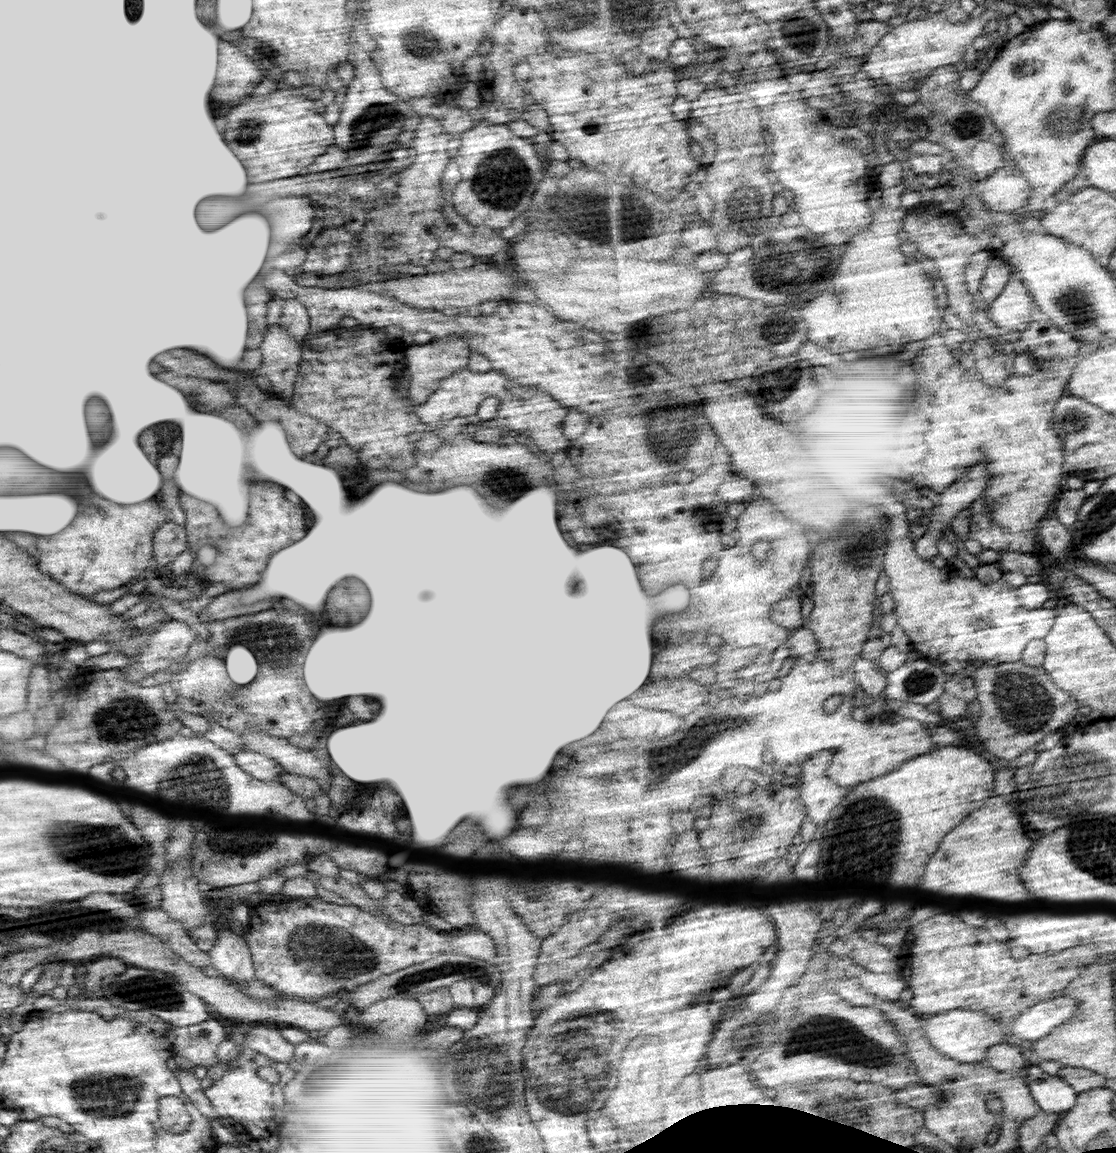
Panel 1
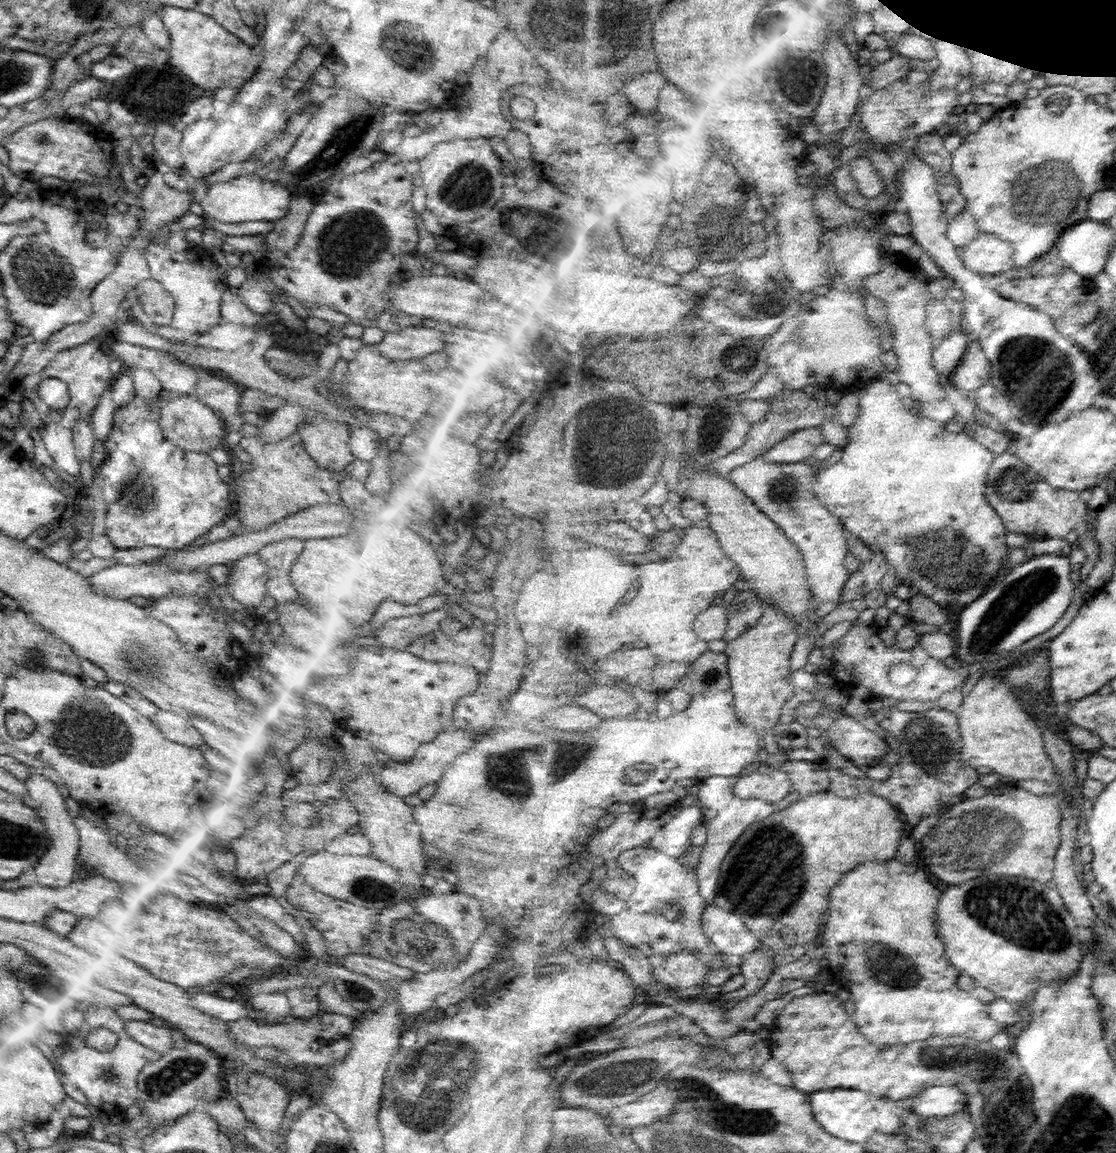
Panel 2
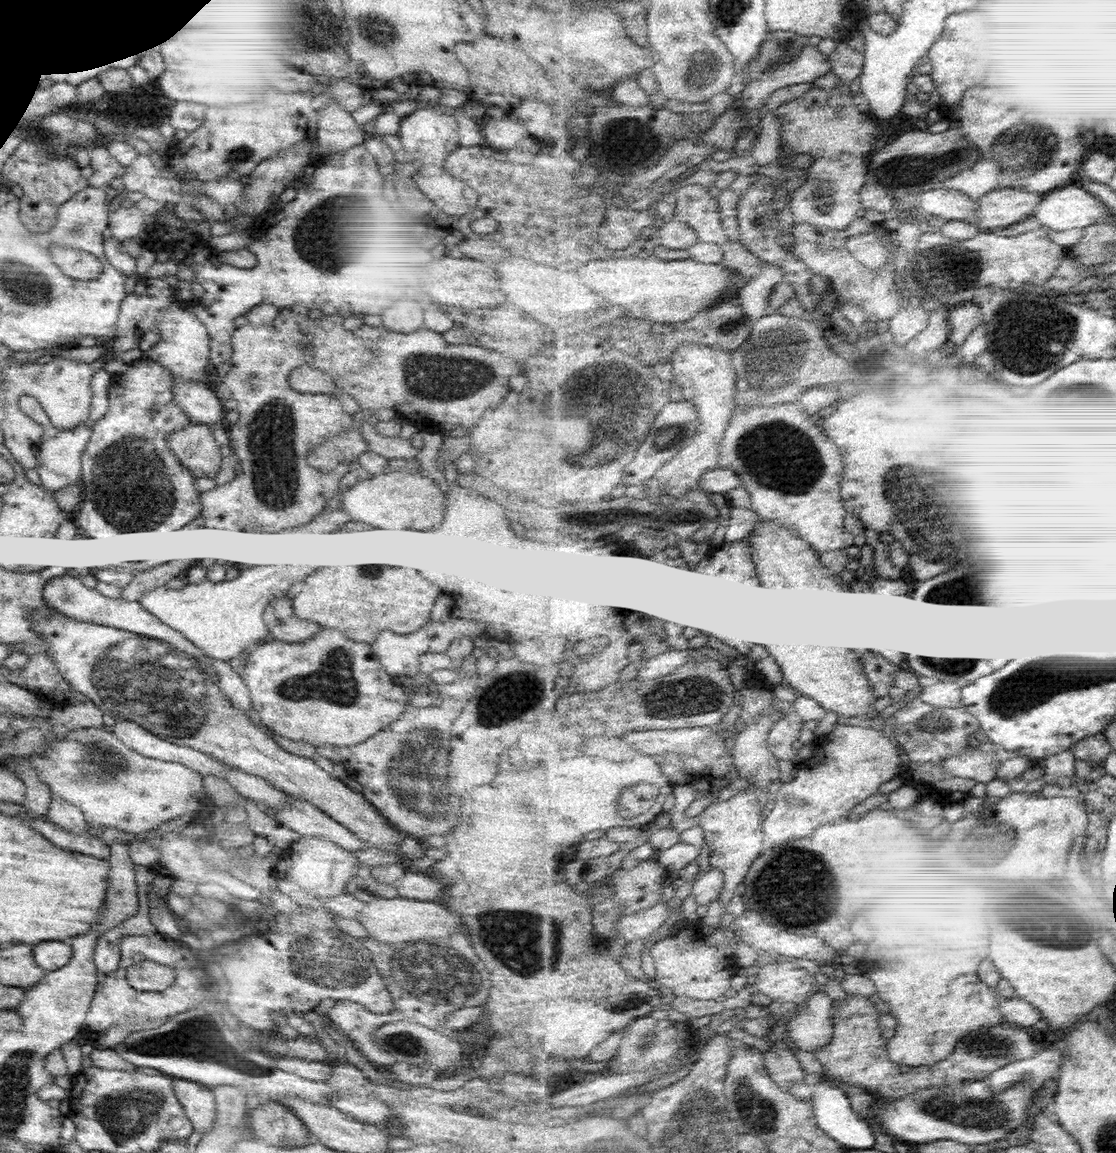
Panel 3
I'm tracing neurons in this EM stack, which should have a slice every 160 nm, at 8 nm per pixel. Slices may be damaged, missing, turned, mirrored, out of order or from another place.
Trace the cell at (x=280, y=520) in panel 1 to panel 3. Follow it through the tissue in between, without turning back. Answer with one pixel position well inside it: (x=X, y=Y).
(x=135, y=493)

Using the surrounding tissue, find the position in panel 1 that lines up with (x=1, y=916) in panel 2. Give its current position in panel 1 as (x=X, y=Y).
(x=132, y=936)

